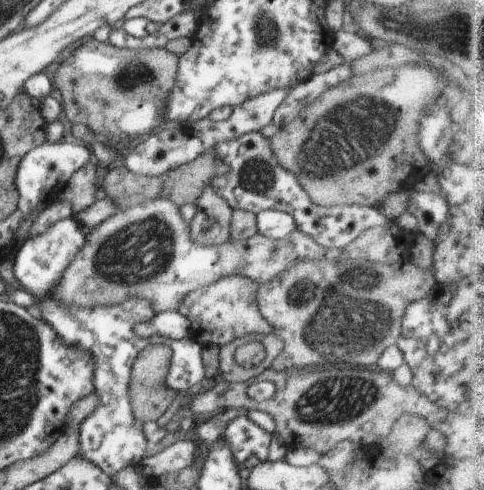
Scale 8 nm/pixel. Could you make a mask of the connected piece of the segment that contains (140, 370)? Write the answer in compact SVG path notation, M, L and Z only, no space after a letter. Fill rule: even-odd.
M152 344L146 345L134 358L135 361L130 366L129 372L129 401L136 418L143 421L150 418L157 420L168 410L172 400L178 396L178 391L163 386L163 378L169 370L172 353L169 346Z

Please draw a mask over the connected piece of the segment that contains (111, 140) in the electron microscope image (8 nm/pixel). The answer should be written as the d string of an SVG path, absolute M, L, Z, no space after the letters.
M86 37L70 54L69 58L62 58L61 65L57 65L57 74L52 83L55 95L60 105L58 110L65 110L66 122L86 126L92 130L98 143L105 143L107 147L126 150L129 142L134 138L142 138L142 134L151 134L163 125L163 108L166 106L167 96L174 90L175 75L179 67L179 58L165 48L156 49L120 49L107 41L95 41Z

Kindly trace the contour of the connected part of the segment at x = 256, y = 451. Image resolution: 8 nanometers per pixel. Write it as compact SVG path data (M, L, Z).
M242 416L236 417L225 426L221 440L229 445L235 462L243 464L250 456L256 456L260 462L266 461L272 438L250 418Z

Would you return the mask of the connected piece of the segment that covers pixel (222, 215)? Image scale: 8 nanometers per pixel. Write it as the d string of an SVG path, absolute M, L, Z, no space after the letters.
M208 185L195 204L197 212L189 222L192 240L206 246L226 244L233 213L227 200L214 187Z

